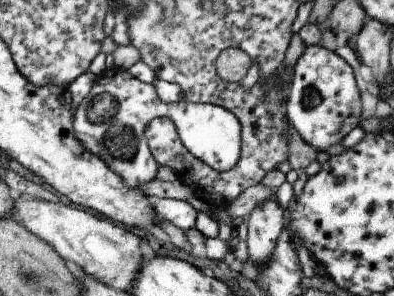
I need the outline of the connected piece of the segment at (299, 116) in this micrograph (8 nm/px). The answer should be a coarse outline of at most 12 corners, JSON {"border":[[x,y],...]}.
{"border":[[306,45],[286,116],[317,151],[361,120],[353,68]]}

